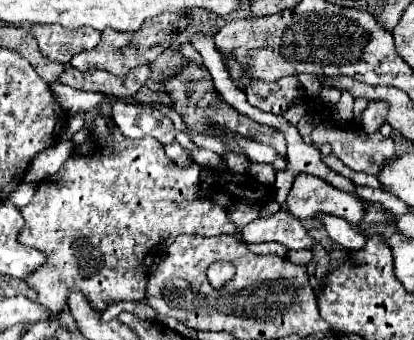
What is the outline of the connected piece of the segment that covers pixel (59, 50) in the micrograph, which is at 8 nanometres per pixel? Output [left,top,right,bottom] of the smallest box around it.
[30,24,100,62]

